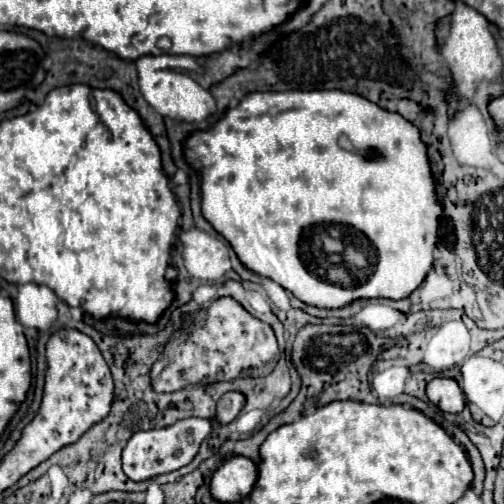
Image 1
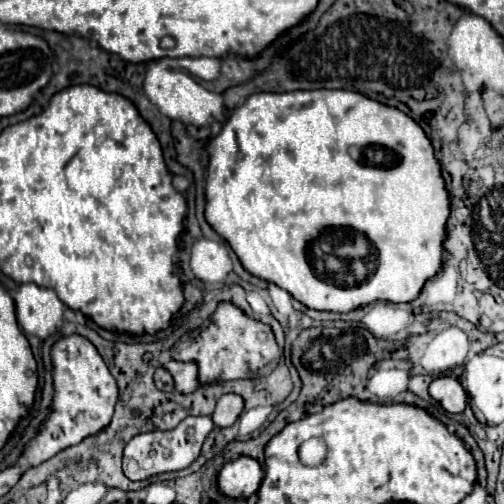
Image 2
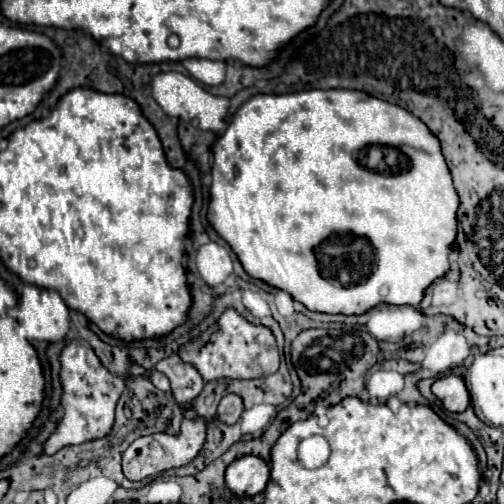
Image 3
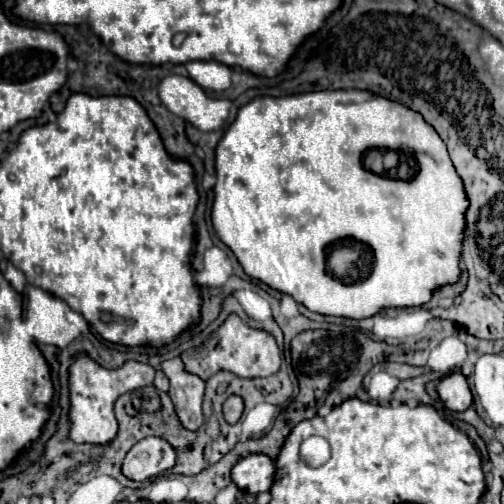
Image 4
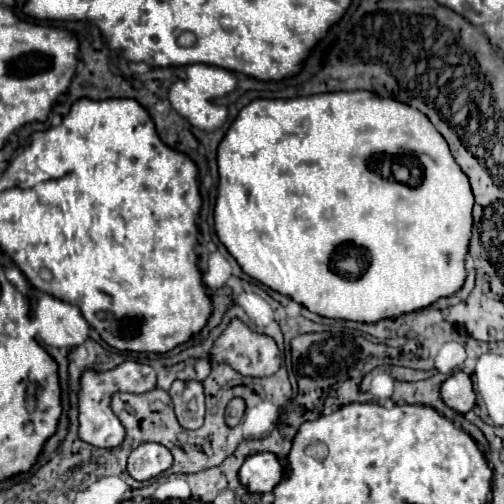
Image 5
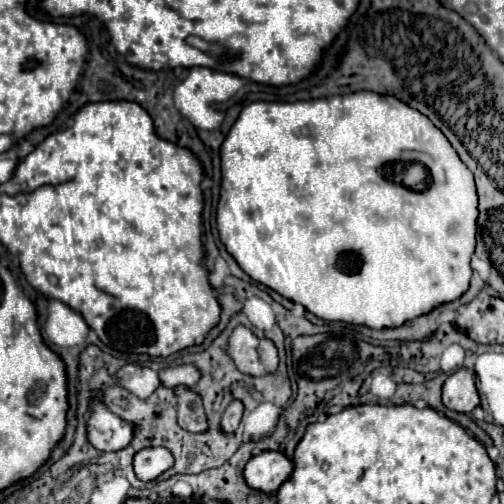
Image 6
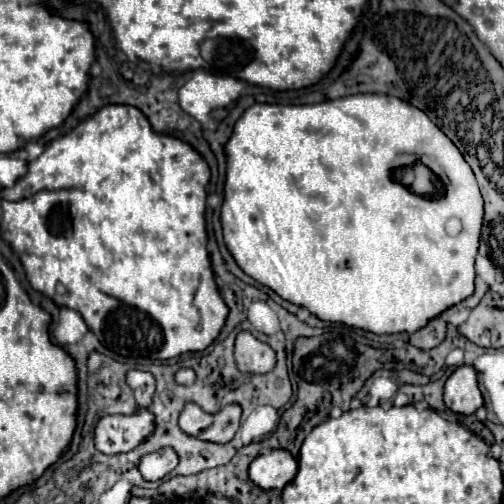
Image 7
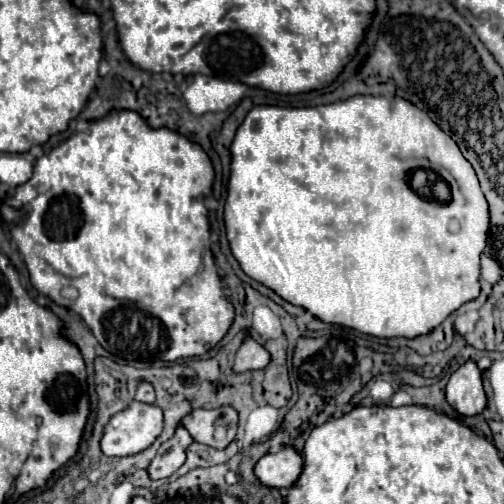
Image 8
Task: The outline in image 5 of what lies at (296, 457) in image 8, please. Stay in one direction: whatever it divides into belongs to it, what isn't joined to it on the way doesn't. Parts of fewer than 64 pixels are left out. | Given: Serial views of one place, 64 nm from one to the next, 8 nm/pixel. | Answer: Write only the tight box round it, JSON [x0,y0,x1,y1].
[238,452,284,494]

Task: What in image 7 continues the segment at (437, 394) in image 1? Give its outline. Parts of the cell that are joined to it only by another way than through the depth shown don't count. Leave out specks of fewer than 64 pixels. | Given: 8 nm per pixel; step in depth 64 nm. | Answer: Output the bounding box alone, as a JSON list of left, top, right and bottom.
[444,366,484,414]

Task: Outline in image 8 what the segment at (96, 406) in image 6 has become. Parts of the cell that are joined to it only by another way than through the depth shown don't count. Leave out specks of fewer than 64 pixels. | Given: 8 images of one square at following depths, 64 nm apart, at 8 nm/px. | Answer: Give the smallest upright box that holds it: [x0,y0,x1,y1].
[100,414,164,456]

